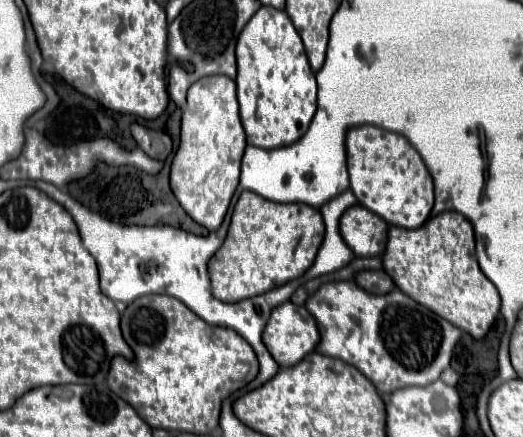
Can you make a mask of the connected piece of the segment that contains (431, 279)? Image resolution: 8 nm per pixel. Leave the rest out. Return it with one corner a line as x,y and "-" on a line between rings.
456,211
440,213
418,229
390,227
382,269
404,295
448,319
474,339
482,339
498,315
500,297
478,267
472,223

